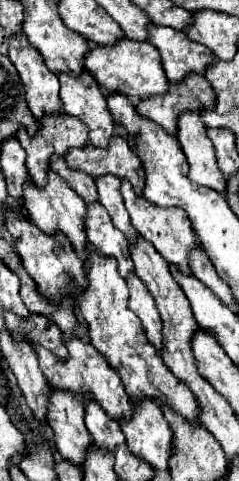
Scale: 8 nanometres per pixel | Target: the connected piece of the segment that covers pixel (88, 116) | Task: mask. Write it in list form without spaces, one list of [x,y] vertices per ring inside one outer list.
[[[86,72],[82,78],[72,78],[68,74],[58,74],[58,78],[64,112],[80,118],[90,128],[92,146],[108,148],[114,134],[114,120],[108,114],[106,98],[98,82],[90,72]]]

